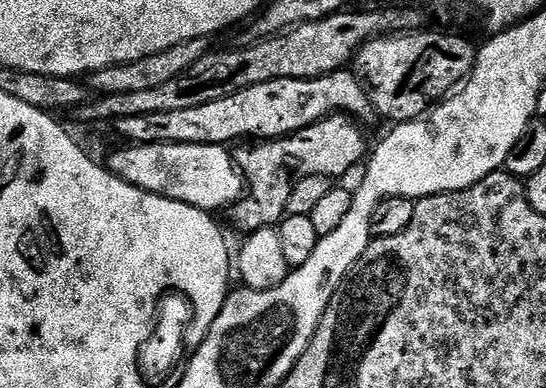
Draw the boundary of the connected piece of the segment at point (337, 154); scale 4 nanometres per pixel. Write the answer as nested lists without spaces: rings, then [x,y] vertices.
[[[332,114],[315,124],[305,126],[292,136],[281,136],[278,140],[263,140],[248,152],[238,153],[237,163],[245,177],[249,194],[230,209],[229,215],[235,219],[243,234],[250,234],[262,228],[275,228],[287,211],[291,188],[310,176],[338,178],[350,168],[364,163],[369,152],[367,140],[352,117]]]

